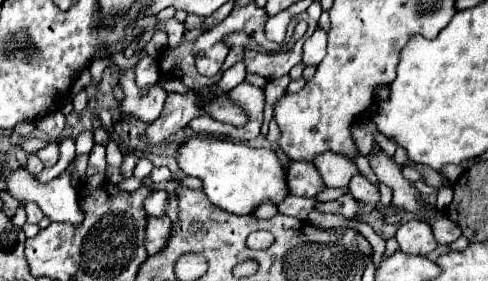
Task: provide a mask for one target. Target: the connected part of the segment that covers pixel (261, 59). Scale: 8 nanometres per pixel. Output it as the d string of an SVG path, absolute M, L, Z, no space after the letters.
M307 21L309 23L307 33L295 43L295 47L291 51L285 51L285 53L271 53L271 55L265 55L265 53L259 53L259 51L245 51L245 67L247 67L247 73L255 73L255 75L261 75L265 77L267 81L273 81L273 79L279 79L283 75L287 75L291 71L291 67L295 67L299 61L301 61L301 47L305 43L305 39L317 29L317 23L315 21Z

